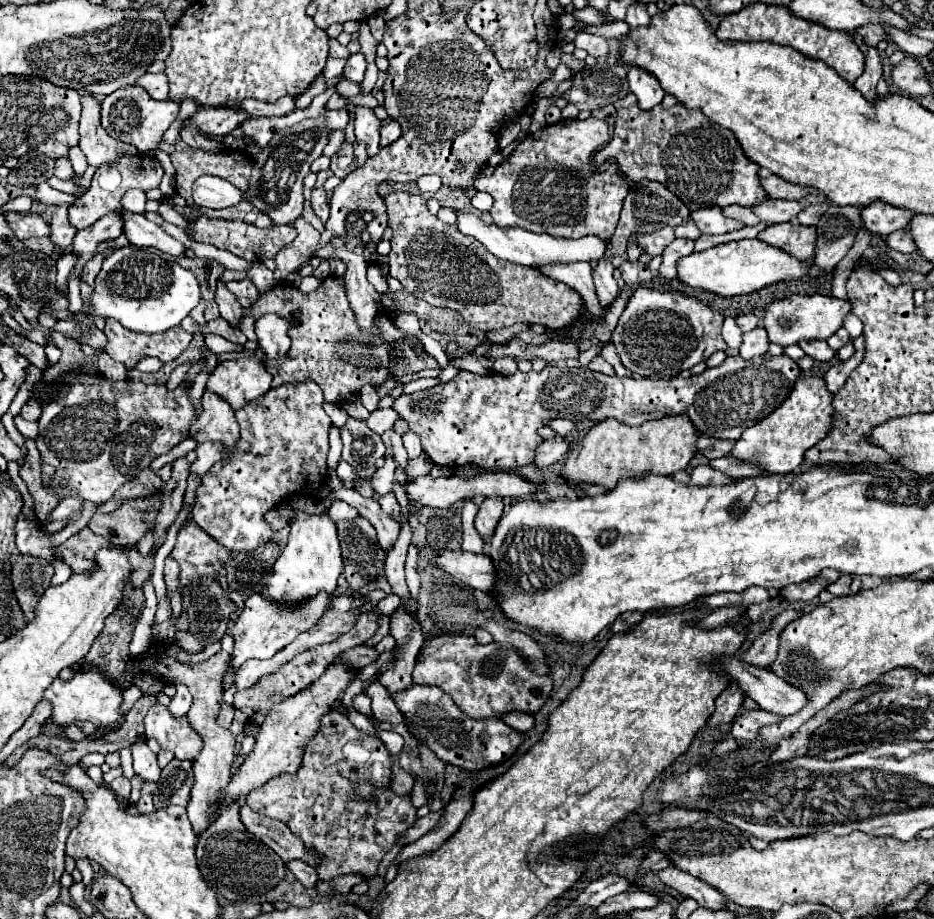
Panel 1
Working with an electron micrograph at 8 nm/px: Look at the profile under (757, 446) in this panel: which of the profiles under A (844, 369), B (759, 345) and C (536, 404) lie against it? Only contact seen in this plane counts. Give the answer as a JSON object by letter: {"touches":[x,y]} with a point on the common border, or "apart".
{"A":{"touches":[826,387]},"B":"apart","C":{"touches":[771,412]}}

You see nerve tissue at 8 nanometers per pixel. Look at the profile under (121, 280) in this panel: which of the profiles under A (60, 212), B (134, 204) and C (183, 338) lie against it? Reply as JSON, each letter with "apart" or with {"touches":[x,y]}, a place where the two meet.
{"A":"apart","B":"apart","C":{"touches":[138,331]}}

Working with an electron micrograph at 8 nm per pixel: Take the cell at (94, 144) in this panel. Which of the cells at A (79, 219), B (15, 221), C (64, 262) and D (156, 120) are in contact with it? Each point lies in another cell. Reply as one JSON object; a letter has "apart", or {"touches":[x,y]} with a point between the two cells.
{"A":{"touches":[117,158]},"B":"apart","C":"apart","D":{"touches":[109,134]}}

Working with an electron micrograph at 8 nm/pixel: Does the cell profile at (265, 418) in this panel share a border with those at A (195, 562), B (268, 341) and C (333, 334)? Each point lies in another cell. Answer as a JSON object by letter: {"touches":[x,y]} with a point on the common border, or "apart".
{"A":{"touches":[210,535]},"B":"apart","C":{"touches":[302,381]}}

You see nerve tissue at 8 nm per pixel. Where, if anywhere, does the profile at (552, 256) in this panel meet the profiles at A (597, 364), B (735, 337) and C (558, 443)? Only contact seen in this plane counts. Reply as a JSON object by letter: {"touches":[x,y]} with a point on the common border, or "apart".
{"A":"apart","B":"apart","C":"apart"}

